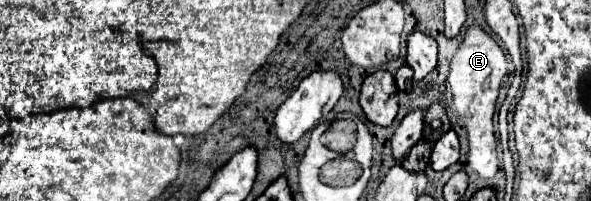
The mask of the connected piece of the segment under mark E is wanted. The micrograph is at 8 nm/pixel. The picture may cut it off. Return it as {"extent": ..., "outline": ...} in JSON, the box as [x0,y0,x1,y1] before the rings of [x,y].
{"extent":[449,24,507,180],"outline":[[[477,24],[469,26],[459,50],[451,60],[449,72],[449,86],[453,92],[453,104],[459,112],[461,122],[467,128],[469,136],[469,166],[485,180],[491,180],[499,166],[497,166],[497,140],[493,130],[493,114],[495,114],[495,100],[499,94],[499,86],[503,76],[507,74],[507,62],[501,46]]]}

